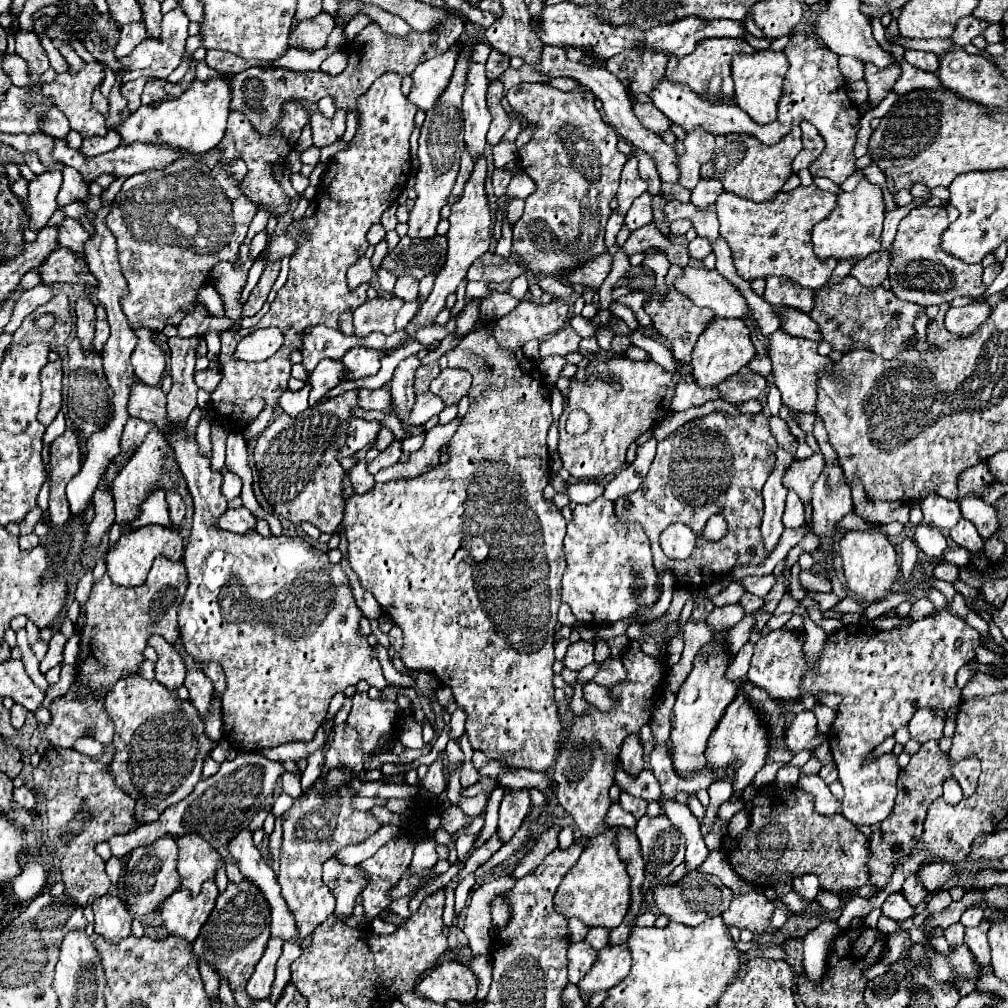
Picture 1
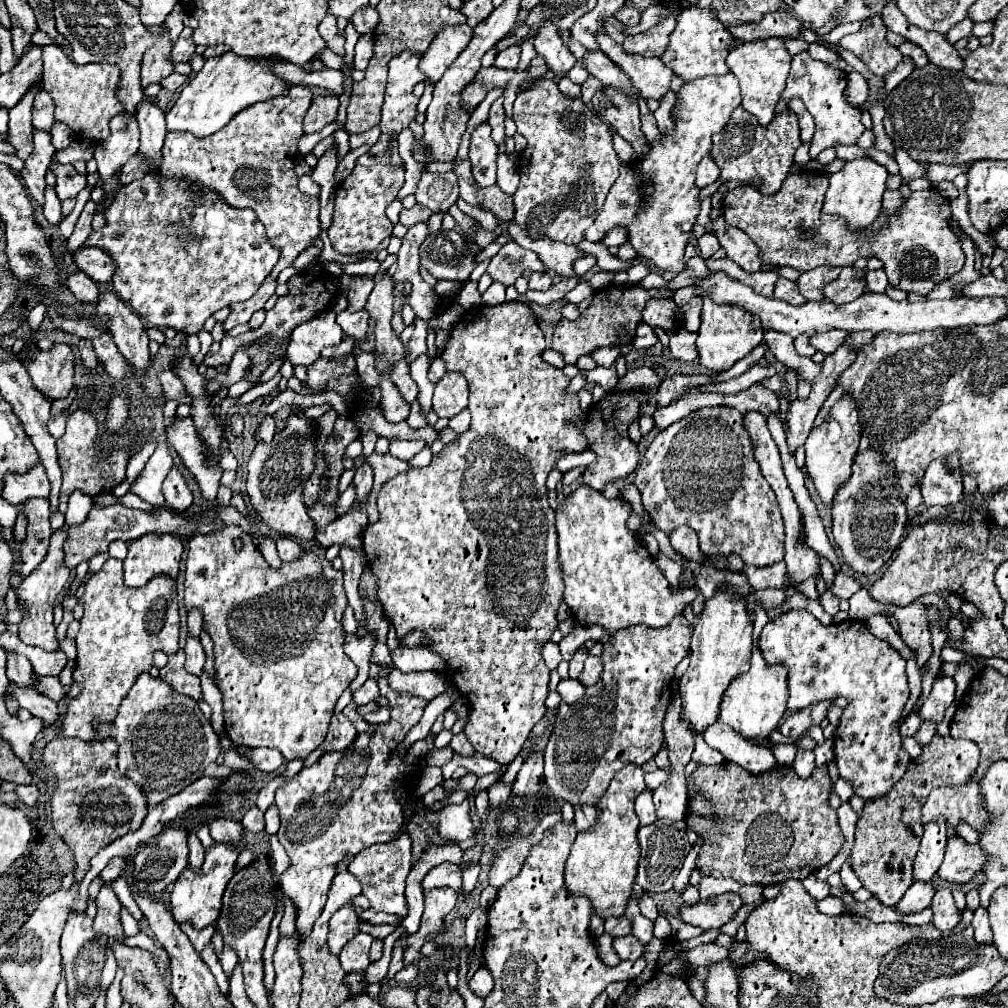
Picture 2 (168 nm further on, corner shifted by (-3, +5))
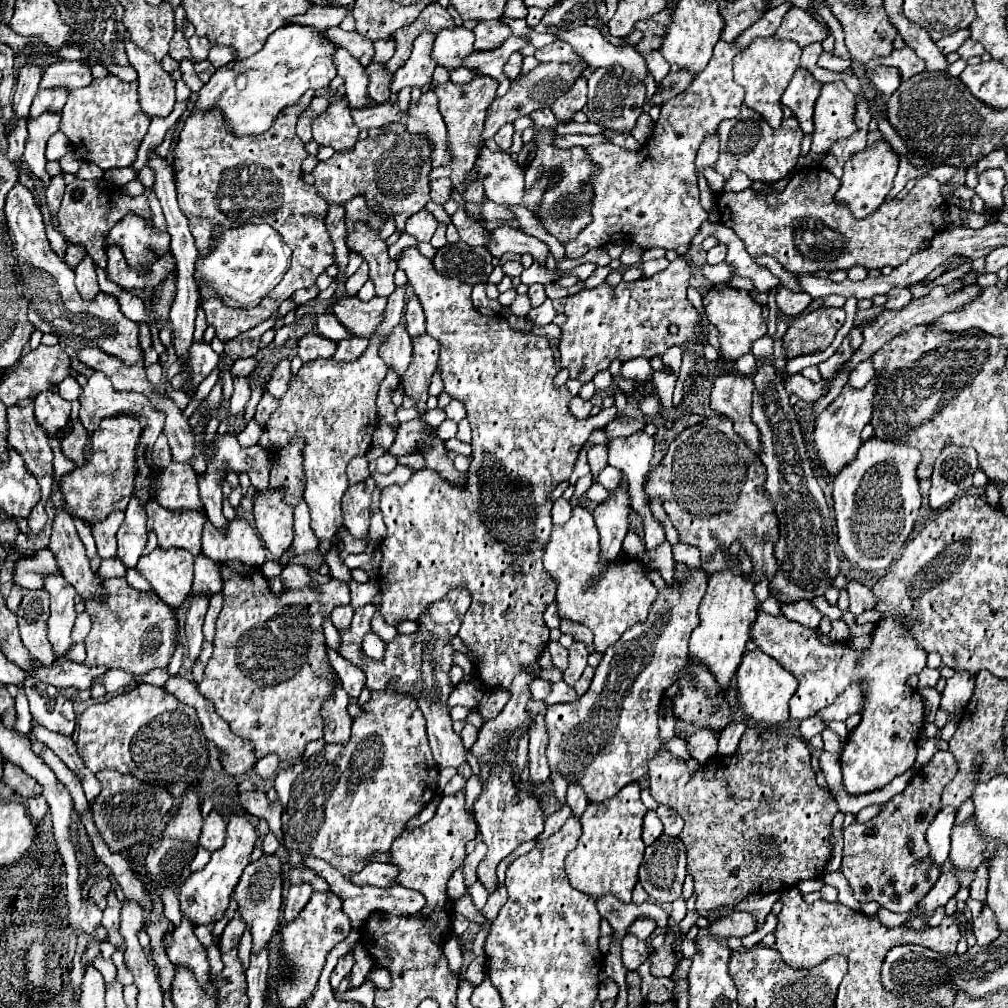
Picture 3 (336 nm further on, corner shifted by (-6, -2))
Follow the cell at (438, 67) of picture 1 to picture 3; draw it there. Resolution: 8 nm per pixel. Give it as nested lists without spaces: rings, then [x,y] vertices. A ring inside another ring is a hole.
[[[462,26],[442,30],[436,36],[432,58],[448,70],[460,68],[462,58],[474,52],[474,32]]]

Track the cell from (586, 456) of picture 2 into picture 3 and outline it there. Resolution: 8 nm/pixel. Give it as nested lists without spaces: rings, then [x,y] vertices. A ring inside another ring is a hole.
[[[606,466],[606,468],[600,472],[598,482],[600,482],[602,486],[606,486],[608,490],[616,490],[616,488],[620,486],[620,482],[622,482],[622,472],[616,470],[616,468],[612,468],[612,466]]]

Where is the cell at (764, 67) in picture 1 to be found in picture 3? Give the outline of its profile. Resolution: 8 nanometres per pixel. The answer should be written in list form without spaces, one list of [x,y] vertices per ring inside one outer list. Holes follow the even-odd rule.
[[[772,36],[754,40],[754,44],[750,44],[746,50],[734,56],[734,80],[746,90],[746,100],[744,100],[746,106],[760,112],[772,128],[780,128],[782,120],[780,96],[786,90],[792,74],[800,66],[800,54],[802,48],[792,40],[780,40]]]

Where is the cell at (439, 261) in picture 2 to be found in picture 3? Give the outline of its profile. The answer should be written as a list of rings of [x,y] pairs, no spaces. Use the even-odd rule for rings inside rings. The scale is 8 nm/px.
[[[464,242],[440,248],[432,262],[440,274],[450,274],[452,278],[458,278],[460,282],[472,286],[488,282],[490,272],[494,270],[492,254],[484,246],[470,248]]]

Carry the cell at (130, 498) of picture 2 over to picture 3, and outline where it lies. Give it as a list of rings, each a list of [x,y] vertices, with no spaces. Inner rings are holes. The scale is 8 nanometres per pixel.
[[[204,554],[196,556],[194,560],[194,590],[198,594],[198,590],[206,592],[210,590],[210,594],[218,594],[222,590],[222,576],[220,576],[220,566],[216,562],[212,562],[210,558],[206,558]]]

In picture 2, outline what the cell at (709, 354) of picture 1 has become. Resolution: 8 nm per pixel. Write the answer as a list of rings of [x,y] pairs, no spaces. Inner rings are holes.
[[[703,297],[703,315],[701,315],[701,329],[697,337],[697,353],[699,365],[709,371],[725,371],[733,367],[735,361],[751,353],[763,341],[763,329],[759,321],[749,315],[747,311],[731,305],[719,305],[709,297]]]

